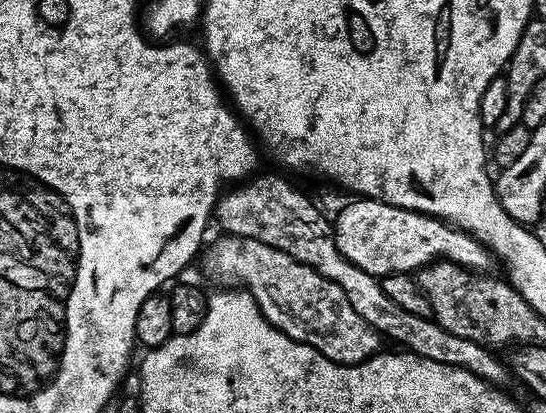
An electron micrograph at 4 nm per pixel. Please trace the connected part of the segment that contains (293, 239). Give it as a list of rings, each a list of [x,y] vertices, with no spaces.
[[[254,174],[246,180],[230,186],[218,198],[215,208],[215,223],[222,227],[220,230],[224,234],[236,235],[239,239],[263,241],[263,245],[271,245],[275,249],[295,257],[300,263],[314,267],[323,277],[327,277],[327,281],[335,281],[335,285],[339,285],[339,289],[343,289],[343,293],[347,293],[347,301],[351,301],[351,309],[355,309],[355,313],[359,313],[359,317],[363,317],[363,321],[367,321],[367,325],[374,327],[386,340],[394,339],[397,342],[394,344],[398,348],[412,351],[413,354],[427,357],[431,361],[443,361],[443,365],[462,367],[494,385],[505,385],[505,382],[510,381],[511,372],[508,366],[502,360],[500,363],[493,356],[496,354],[490,348],[482,347],[480,343],[475,341],[467,341],[467,337],[455,337],[455,333],[447,333],[447,329],[440,327],[436,319],[407,313],[407,309],[395,305],[395,301],[391,301],[391,297],[387,297],[387,293],[383,293],[381,280],[378,276],[359,269],[354,263],[347,261],[347,257],[343,257],[343,253],[339,253],[337,242],[333,236],[333,223],[330,216],[328,219],[319,208],[313,207],[312,201],[299,188],[292,187],[287,180],[280,179],[277,175],[261,174]]]

